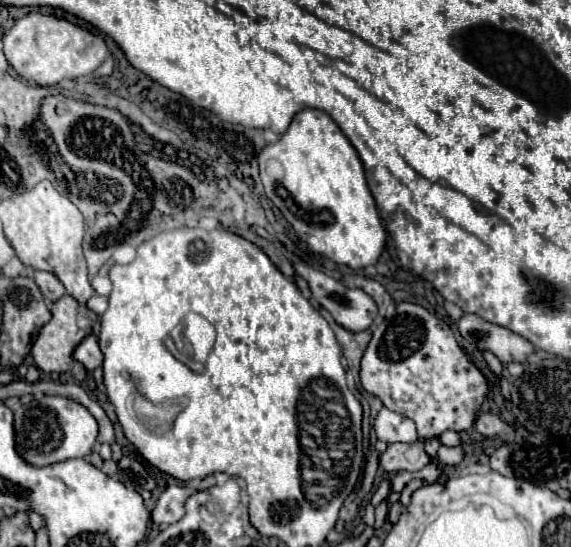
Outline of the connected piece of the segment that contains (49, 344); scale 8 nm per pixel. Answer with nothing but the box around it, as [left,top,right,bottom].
[31,296,87,382]

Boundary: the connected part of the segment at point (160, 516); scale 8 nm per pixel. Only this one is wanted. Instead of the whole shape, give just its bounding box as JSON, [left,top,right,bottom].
[151,486,197,524]

